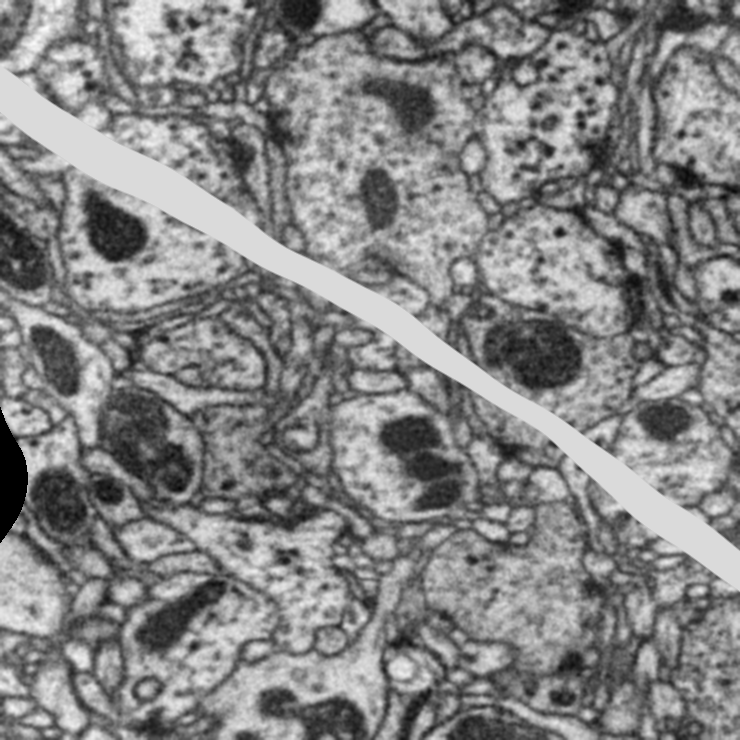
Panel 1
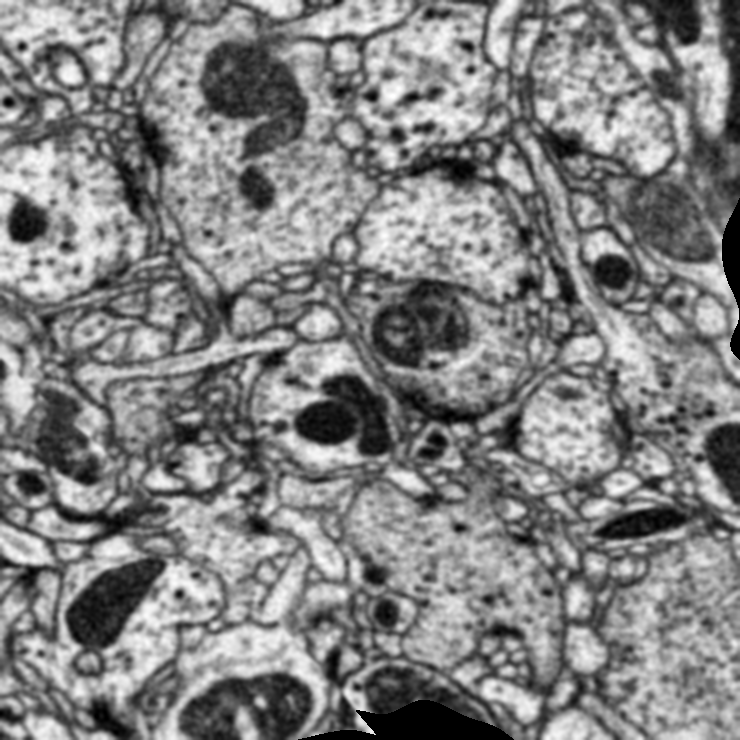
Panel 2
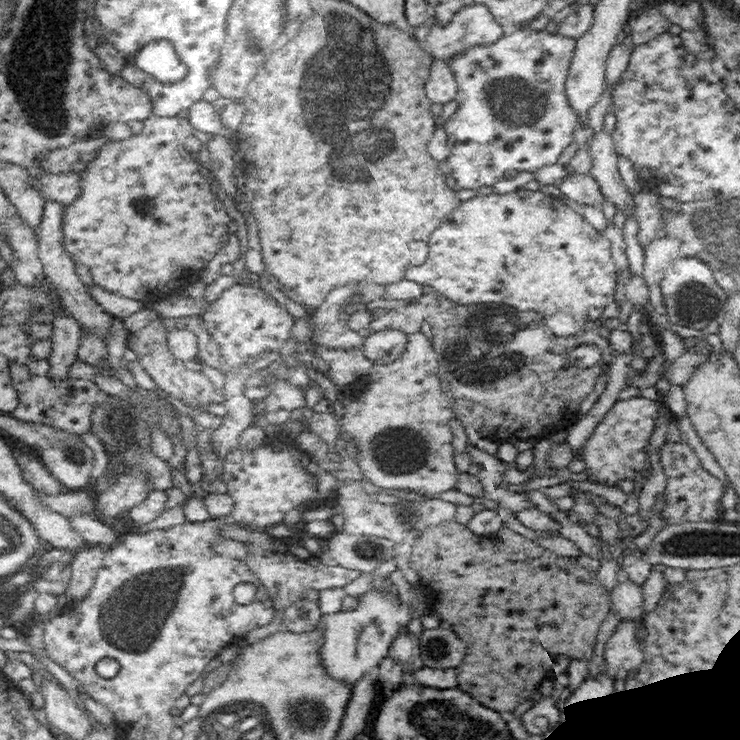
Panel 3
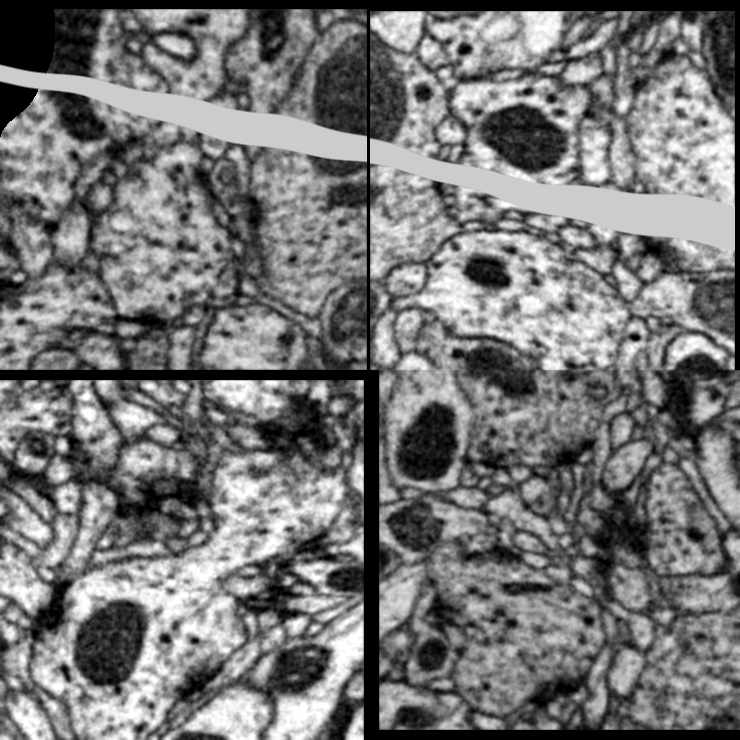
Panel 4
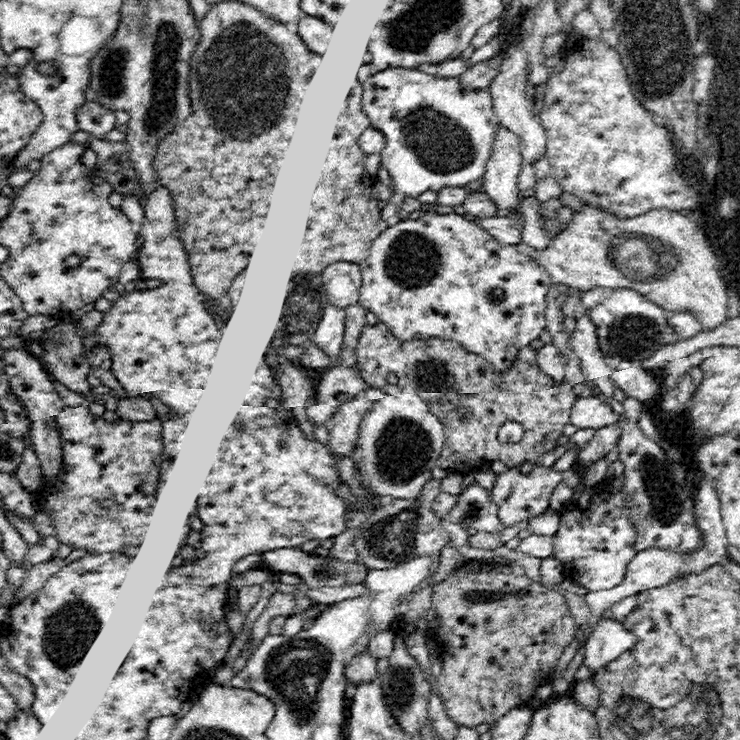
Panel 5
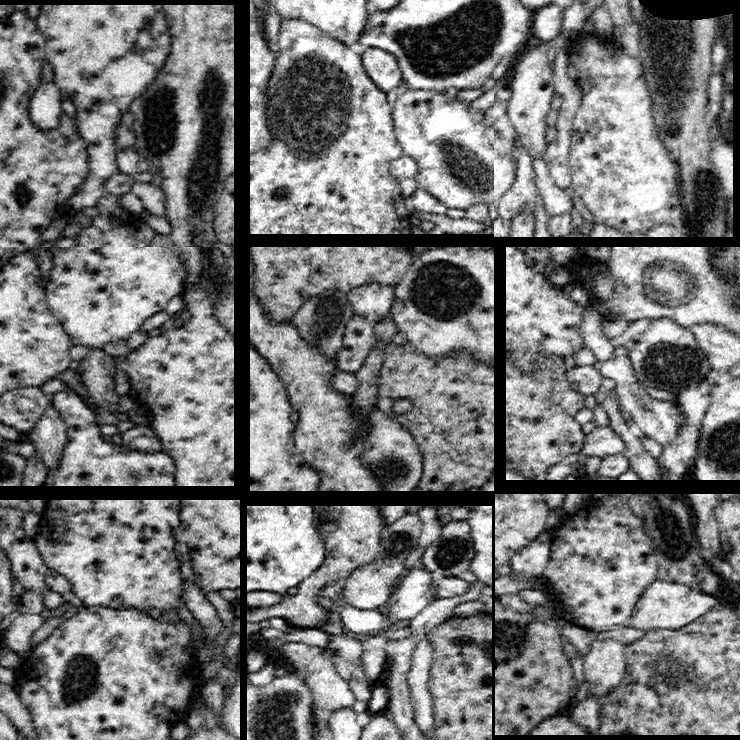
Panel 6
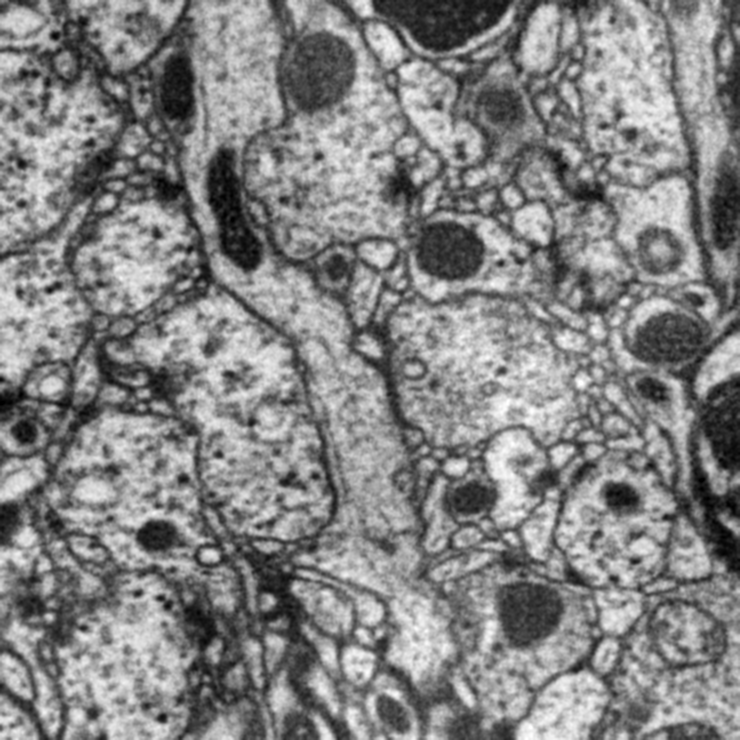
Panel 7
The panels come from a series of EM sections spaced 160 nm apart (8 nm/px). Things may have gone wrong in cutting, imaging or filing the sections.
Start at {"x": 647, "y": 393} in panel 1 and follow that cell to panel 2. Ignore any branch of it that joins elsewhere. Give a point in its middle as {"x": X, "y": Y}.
{"x": 587, "y": 349}

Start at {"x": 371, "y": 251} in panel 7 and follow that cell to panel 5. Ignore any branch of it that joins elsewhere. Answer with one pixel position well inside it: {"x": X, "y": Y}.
{"x": 343, "y": 283}

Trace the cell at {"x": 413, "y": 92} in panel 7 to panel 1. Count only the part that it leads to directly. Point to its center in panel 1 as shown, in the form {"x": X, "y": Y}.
{"x": 534, "y": 134}

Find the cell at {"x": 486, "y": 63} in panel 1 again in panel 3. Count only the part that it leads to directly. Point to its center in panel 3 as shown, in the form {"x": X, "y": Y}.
{"x": 442, "y": 84}

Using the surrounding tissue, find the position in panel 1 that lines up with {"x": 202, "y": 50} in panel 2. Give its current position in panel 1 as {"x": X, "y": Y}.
{"x": 333, "y": 49}

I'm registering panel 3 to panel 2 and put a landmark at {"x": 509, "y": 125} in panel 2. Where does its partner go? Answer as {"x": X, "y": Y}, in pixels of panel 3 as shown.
{"x": 594, "y": 158}

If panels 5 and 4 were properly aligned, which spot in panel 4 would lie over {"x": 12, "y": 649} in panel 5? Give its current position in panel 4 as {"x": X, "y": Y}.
{"x": 47, "y": 661}

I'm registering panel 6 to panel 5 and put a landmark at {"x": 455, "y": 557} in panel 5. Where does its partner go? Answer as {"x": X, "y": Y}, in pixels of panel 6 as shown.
{"x": 436, "y": 602}

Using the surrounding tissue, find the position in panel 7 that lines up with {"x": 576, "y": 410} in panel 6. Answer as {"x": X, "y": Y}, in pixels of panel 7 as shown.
{"x": 578, "y": 382}

